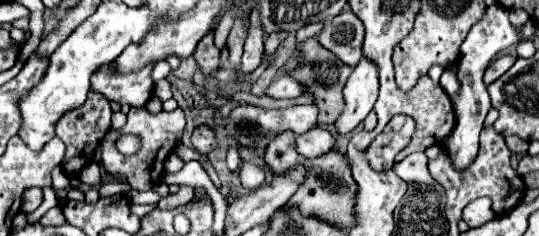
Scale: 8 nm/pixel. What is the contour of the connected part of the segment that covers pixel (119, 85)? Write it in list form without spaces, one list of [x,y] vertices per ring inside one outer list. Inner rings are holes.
[[[102,65],[92,75],[92,89],[100,91],[110,101],[118,101],[122,105],[128,103],[132,107],[144,107],[150,101],[154,89],[150,69],[152,65],[144,67],[138,73],[132,73],[130,77],[116,77],[110,73],[110,65]]]

